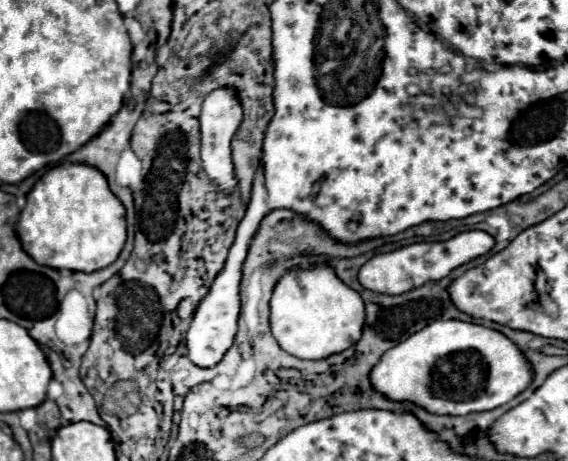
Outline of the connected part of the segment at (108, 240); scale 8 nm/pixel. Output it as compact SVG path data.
M64 163L48 169L32 187L16 231L22 249L38 265L92 273L108 267L120 255L126 241L126 211L96 167Z

